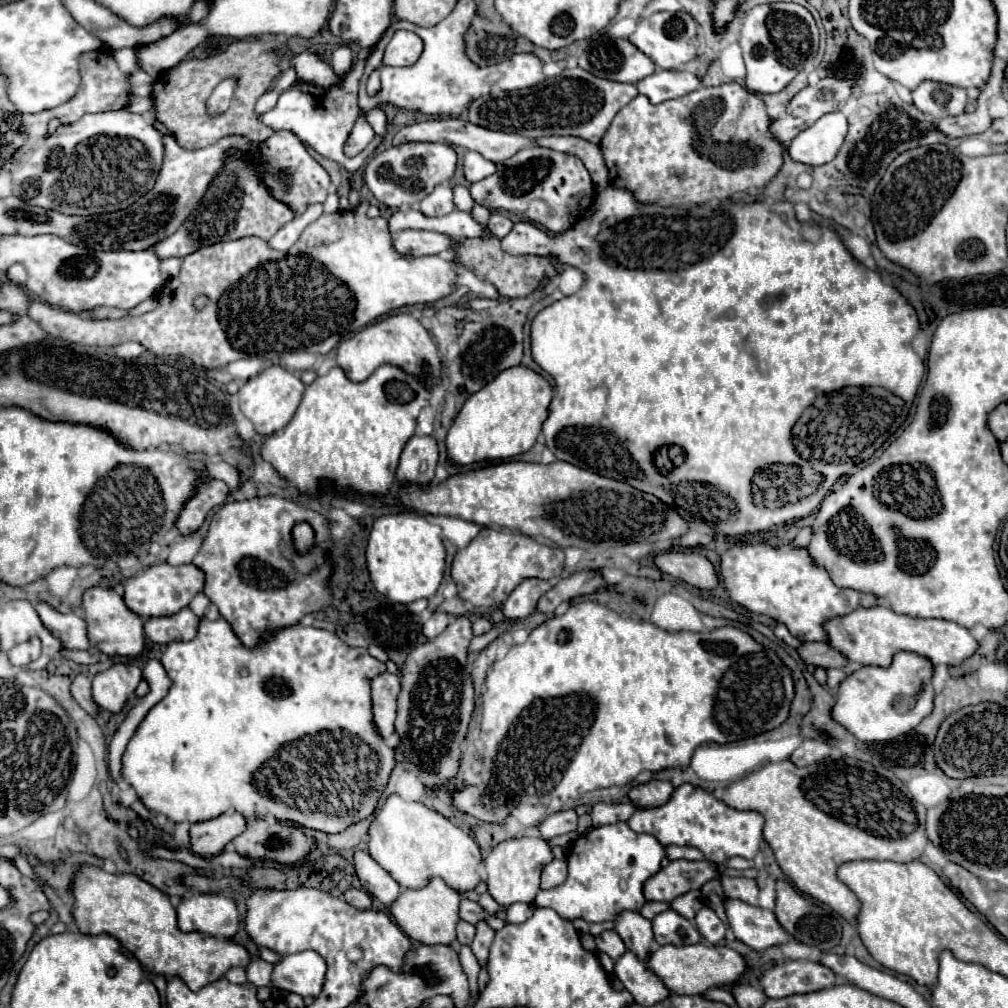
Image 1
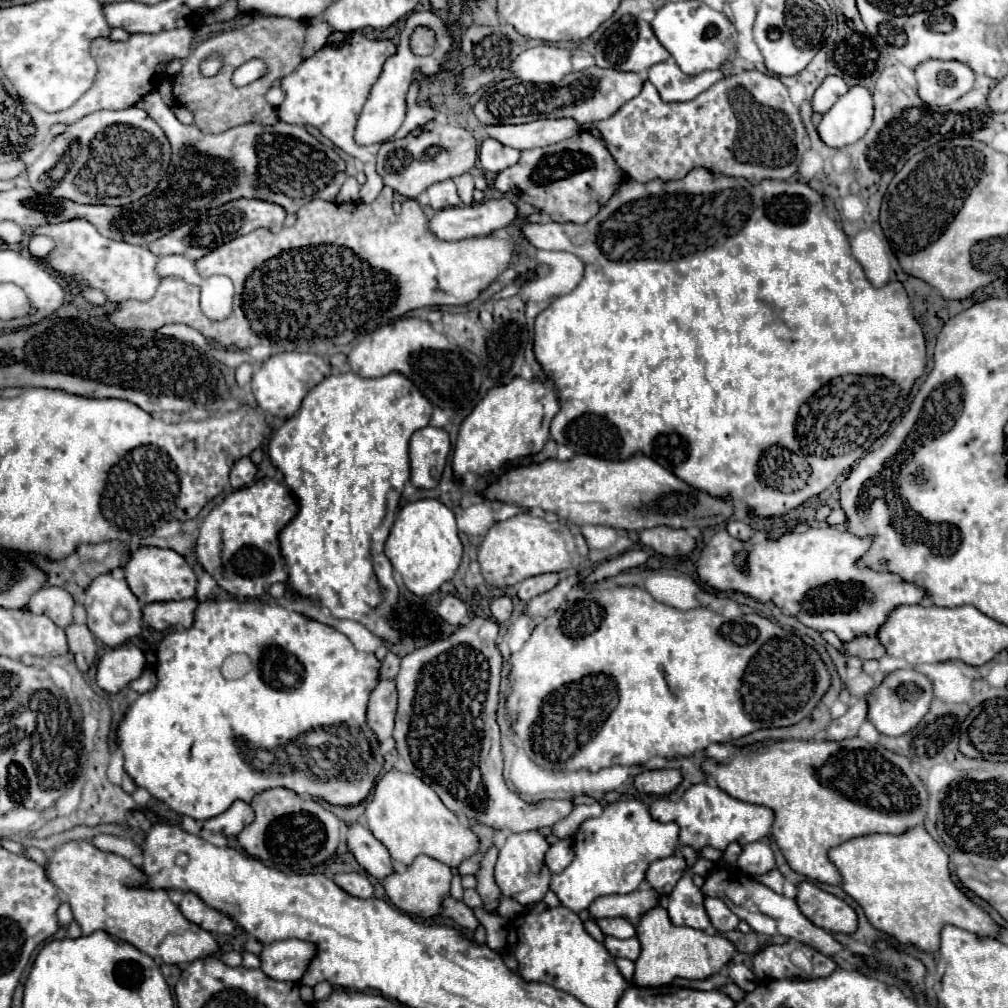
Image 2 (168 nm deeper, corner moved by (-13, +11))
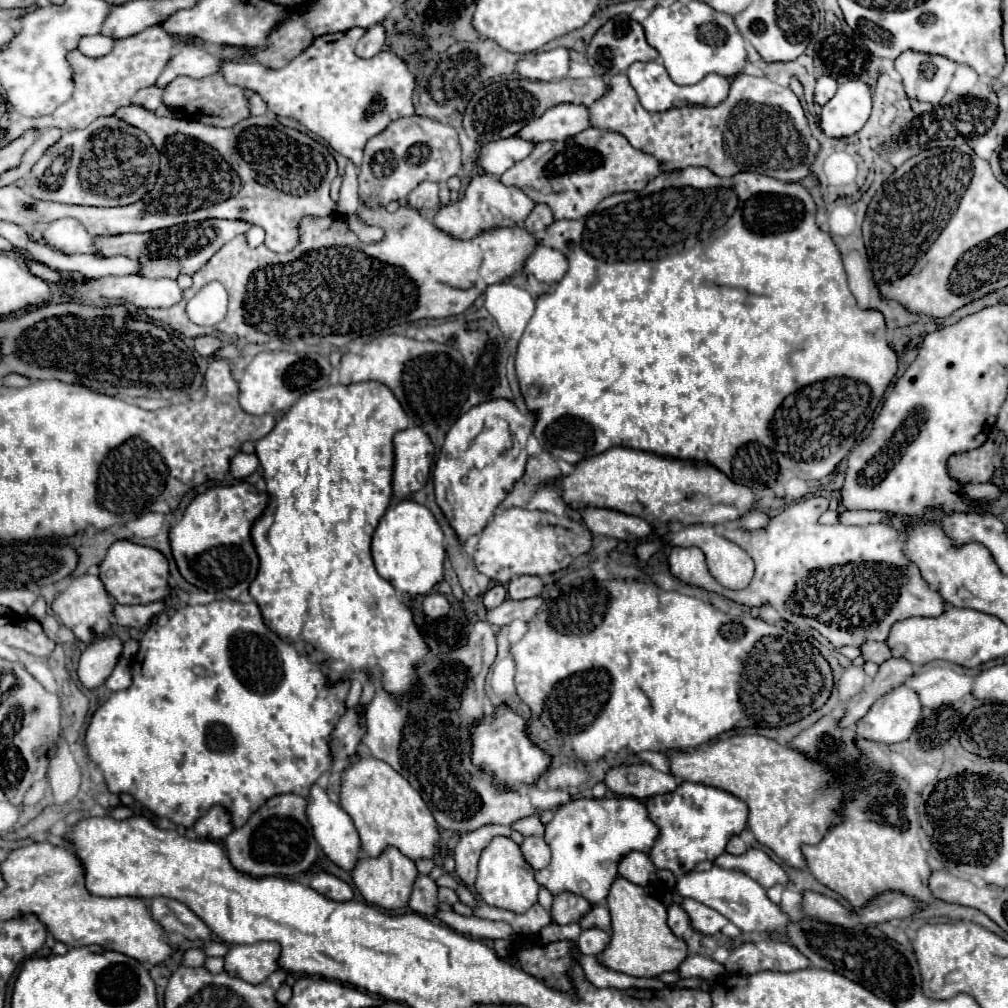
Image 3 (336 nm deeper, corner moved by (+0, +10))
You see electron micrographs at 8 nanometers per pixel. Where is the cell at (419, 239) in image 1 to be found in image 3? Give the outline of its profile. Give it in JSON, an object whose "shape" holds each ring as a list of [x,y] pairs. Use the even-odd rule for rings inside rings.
{"shape":[[[479,174],[469,182],[465,196],[459,202],[443,206],[437,212],[435,226],[453,234],[455,238],[473,238],[483,230],[503,228],[507,224],[519,224],[521,226],[533,208],[535,208],[535,202],[521,188],[505,186],[497,178],[491,178],[487,174]]]}

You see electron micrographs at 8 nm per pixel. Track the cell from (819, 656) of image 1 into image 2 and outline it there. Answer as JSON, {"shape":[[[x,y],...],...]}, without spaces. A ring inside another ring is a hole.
{"shape":[[[856,637],[854,641],[842,643],[842,653],[848,657],[860,657],[860,659],[880,659],[886,655],[884,647],[878,643],[876,637]]]}

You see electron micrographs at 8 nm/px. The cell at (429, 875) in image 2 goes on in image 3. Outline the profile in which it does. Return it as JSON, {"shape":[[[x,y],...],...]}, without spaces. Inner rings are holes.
{"shape":[[[387,846],[377,858],[365,858],[365,856],[361,856],[357,860],[355,868],[351,870],[353,884],[359,888],[359,892],[363,894],[363,898],[369,904],[381,906],[385,910],[395,910],[395,908],[407,906],[409,886],[413,886],[413,878],[417,878],[417,874],[419,872],[417,872],[413,860],[409,860],[405,854],[401,854],[393,846]]]}

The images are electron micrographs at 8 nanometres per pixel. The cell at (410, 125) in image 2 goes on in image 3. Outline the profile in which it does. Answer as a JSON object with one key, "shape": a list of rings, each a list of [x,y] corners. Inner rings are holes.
{"shape":[[[353,28],[341,34],[327,34],[327,36],[319,36],[313,40],[313,44],[303,50],[297,58],[293,58],[287,66],[283,66],[281,70],[273,70],[267,68],[259,62],[235,62],[235,60],[219,60],[217,54],[209,52],[205,46],[195,46],[195,44],[185,44],[181,46],[171,60],[167,62],[165,70],[161,72],[157,86],[165,88],[167,84],[171,84],[177,76],[191,76],[191,78],[205,78],[211,74],[221,72],[227,84],[235,84],[243,90],[253,90],[257,92],[265,104],[269,106],[269,110],[277,116],[287,116],[297,120],[299,124],[307,126],[307,130],[311,130],[313,134],[325,138],[331,148],[335,148],[339,154],[343,154],[345,158],[353,160],[357,166],[361,164],[361,156],[363,156],[363,146],[365,142],[373,136],[379,134],[381,130],[385,130],[385,126],[389,126],[389,122],[397,120],[397,118],[405,118],[411,116],[413,110],[413,90],[415,90],[415,76],[413,72],[407,68],[407,64],[403,62],[401,56],[393,54],[393,52],[379,52],[377,56],[365,60],[355,56],[355,44],[361,38],[361,28]],[[375,96],[381,100],[381,110],[373,112],[367,116],[367,110],[375,104]]]}

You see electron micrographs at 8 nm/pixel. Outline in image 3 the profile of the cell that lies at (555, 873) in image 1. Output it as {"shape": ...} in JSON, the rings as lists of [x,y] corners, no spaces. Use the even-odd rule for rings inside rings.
{"shape":[[[529,836],[521,842],[523,858],[531,864],[533,870],[541,870],[549,864],[549,846],[545,846],[545,840],[541,836]]]}

